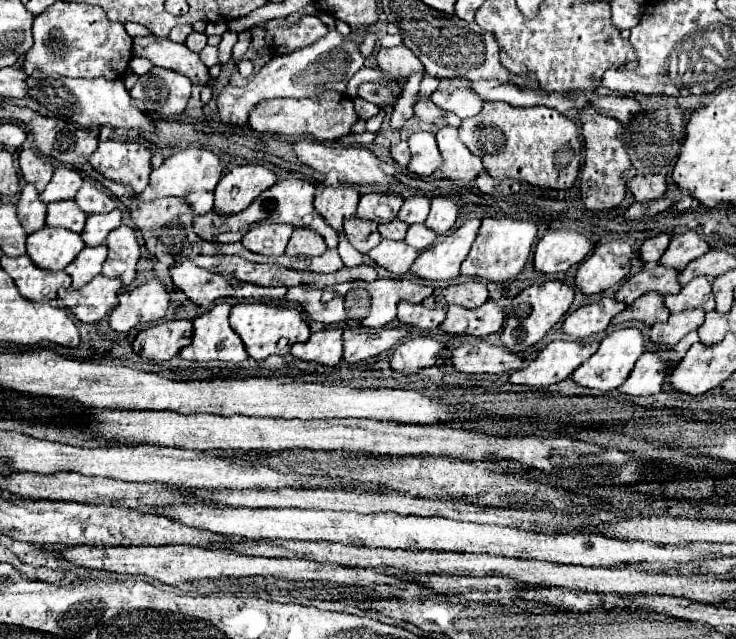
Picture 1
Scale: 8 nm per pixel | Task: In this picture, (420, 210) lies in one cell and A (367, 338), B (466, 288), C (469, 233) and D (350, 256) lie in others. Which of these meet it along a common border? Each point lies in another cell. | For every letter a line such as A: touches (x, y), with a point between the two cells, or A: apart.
A: apart
B: apart
C: apart
D: apart

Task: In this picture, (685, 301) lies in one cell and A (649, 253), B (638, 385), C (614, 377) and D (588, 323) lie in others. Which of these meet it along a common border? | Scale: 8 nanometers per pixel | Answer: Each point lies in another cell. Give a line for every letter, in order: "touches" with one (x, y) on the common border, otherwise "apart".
A: apart
B: apart
C: apart
D: apart

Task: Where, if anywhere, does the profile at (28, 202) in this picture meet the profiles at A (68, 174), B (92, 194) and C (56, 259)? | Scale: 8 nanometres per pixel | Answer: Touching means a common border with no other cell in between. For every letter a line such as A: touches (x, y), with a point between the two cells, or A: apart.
A: touches (41, 199)
B: apart
C: touches (37, 230)

